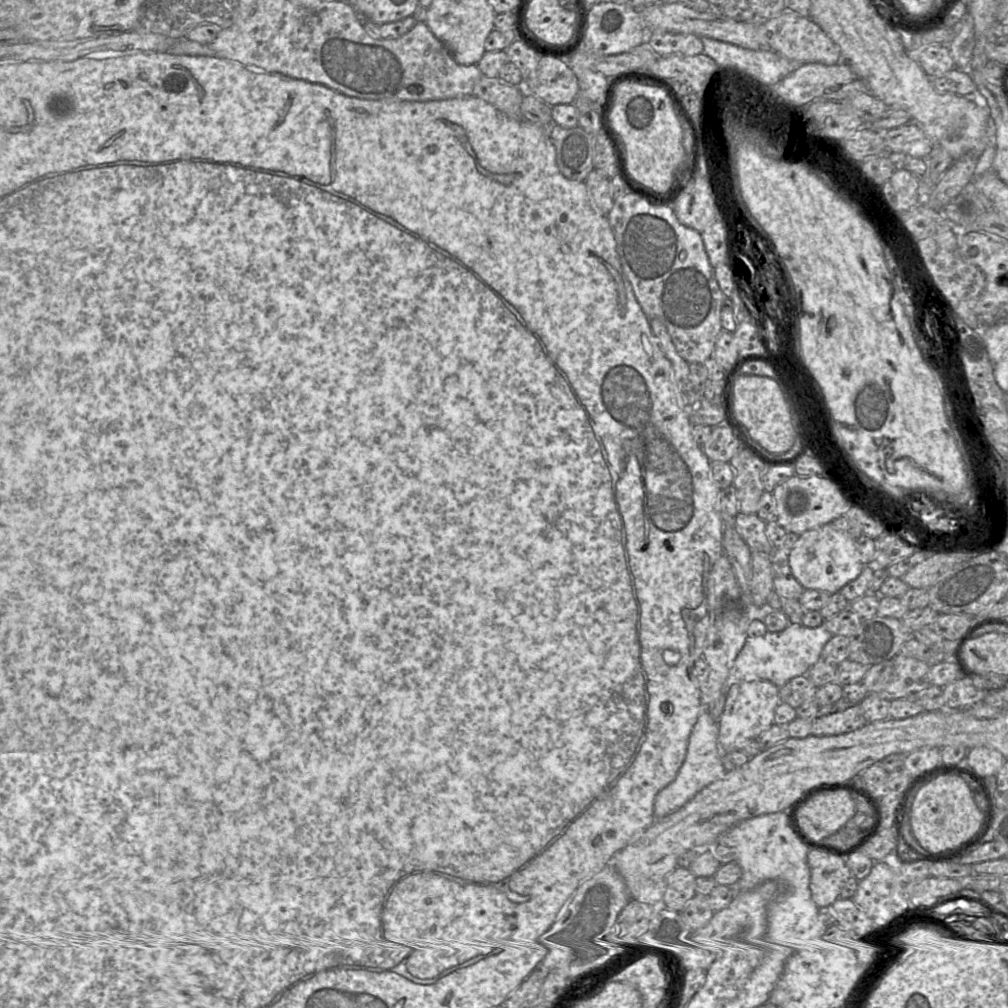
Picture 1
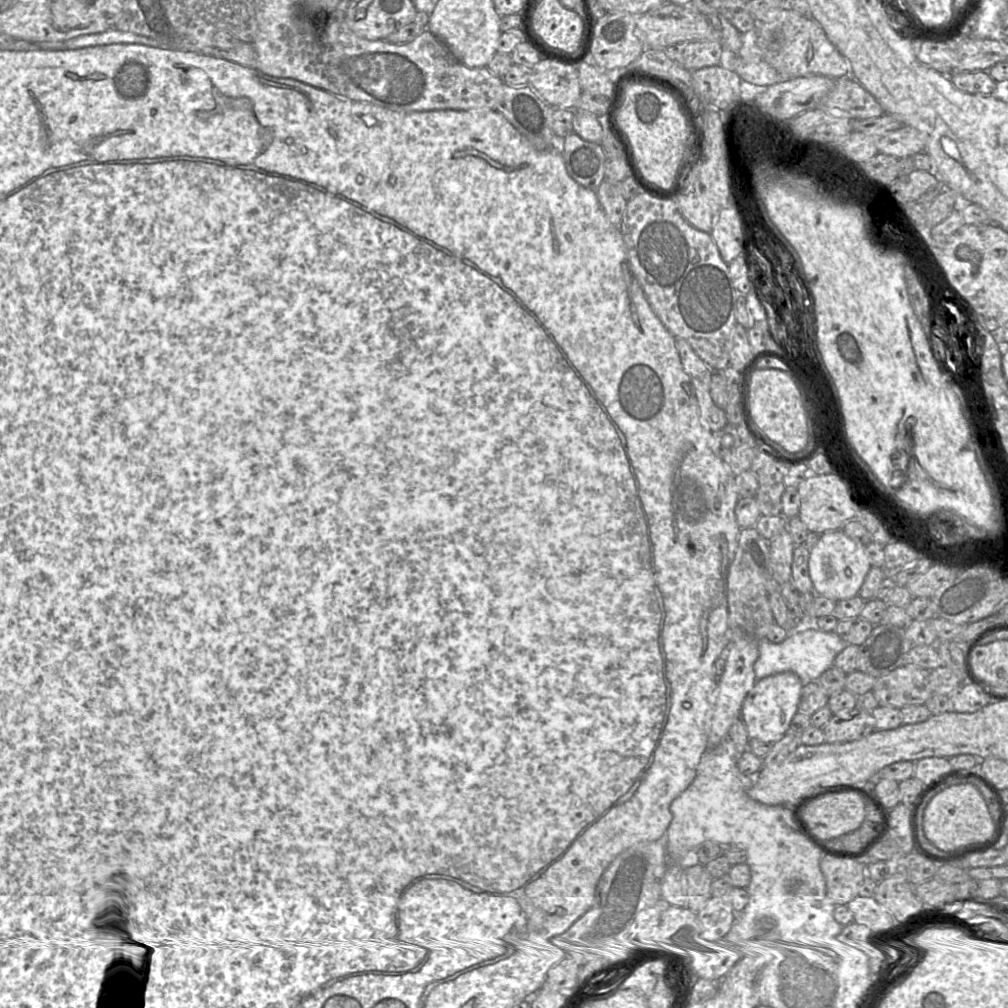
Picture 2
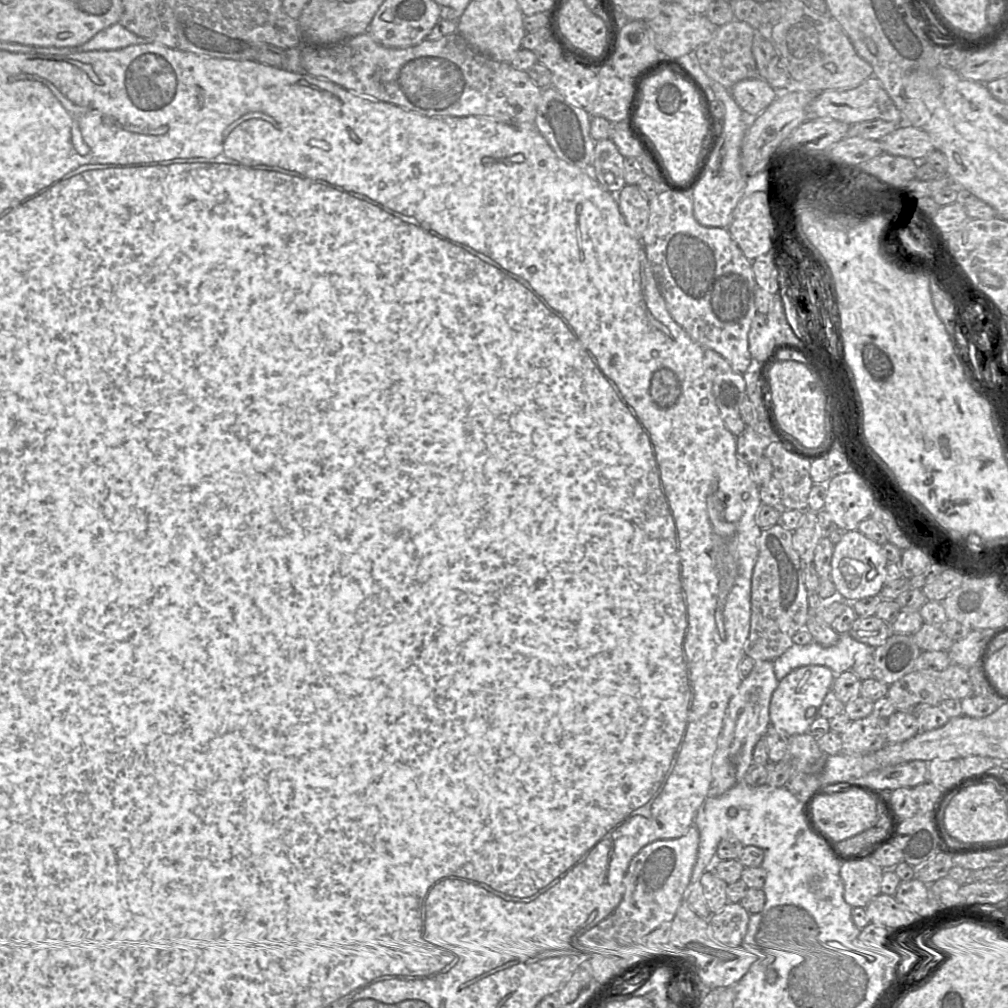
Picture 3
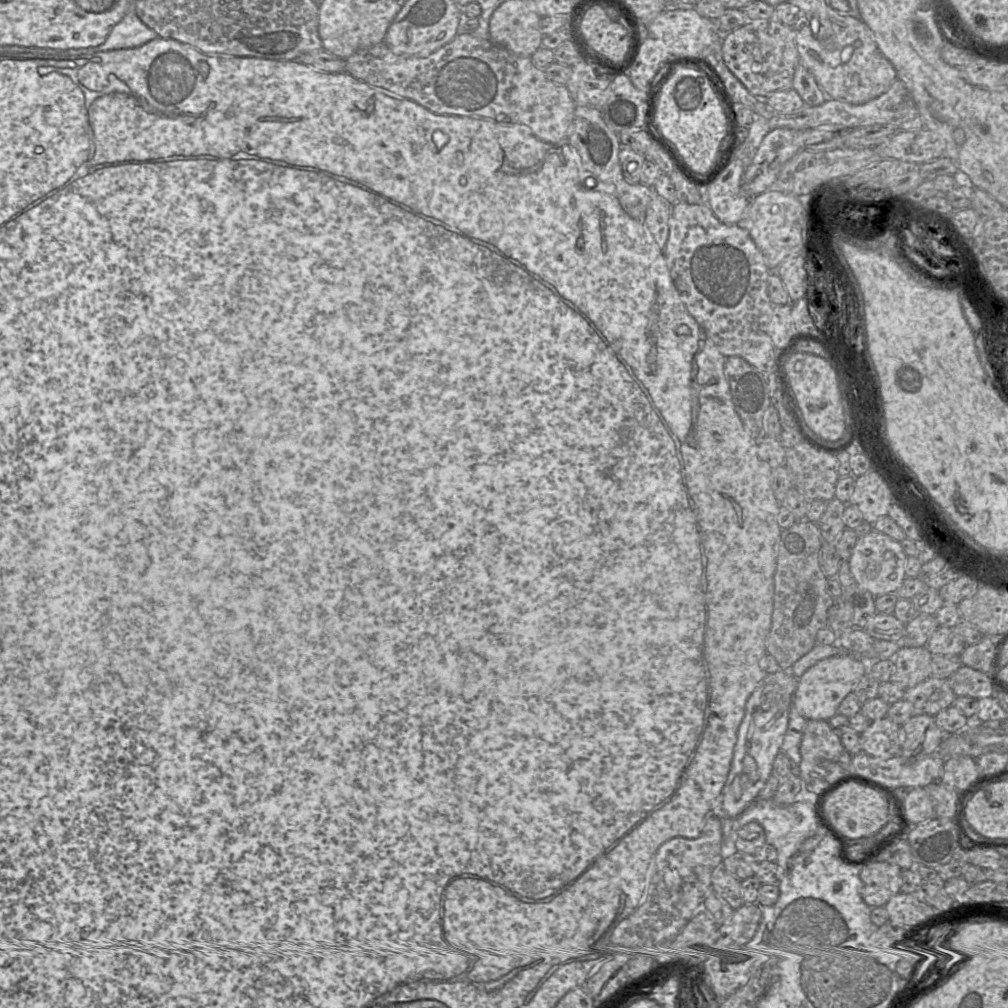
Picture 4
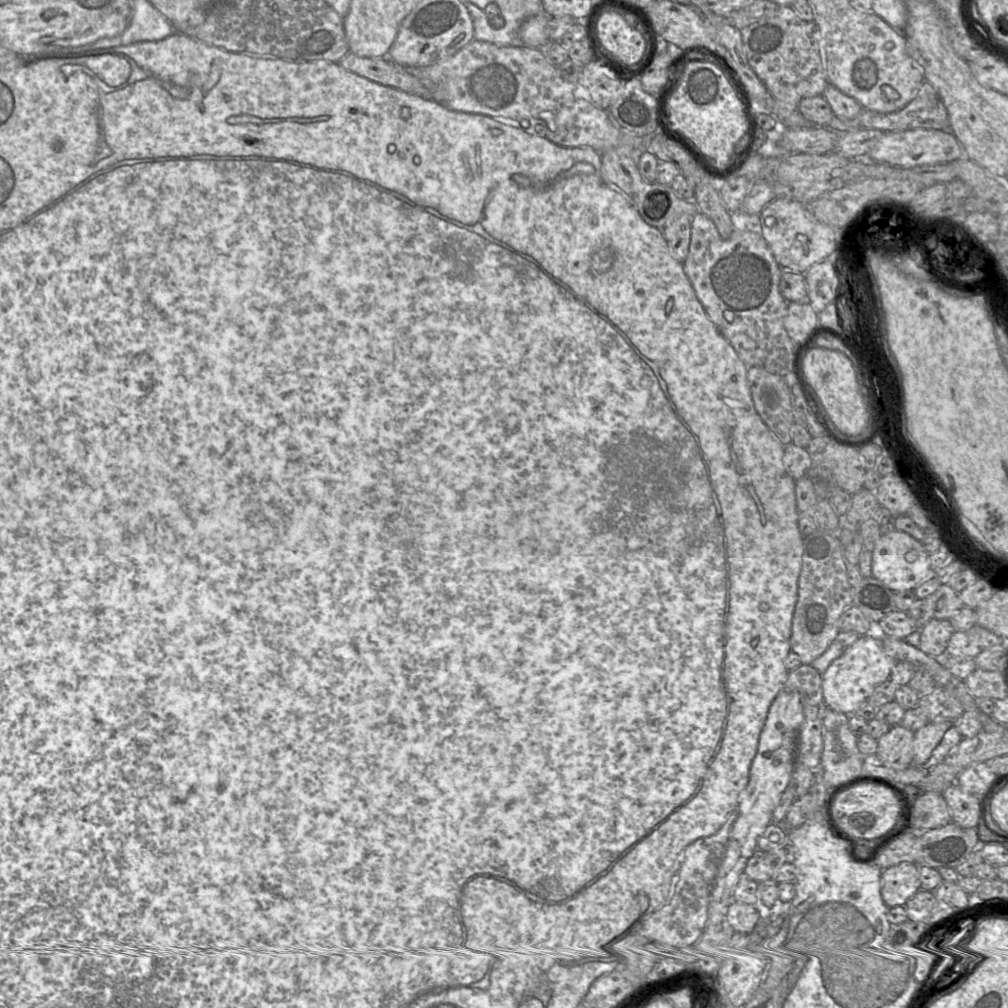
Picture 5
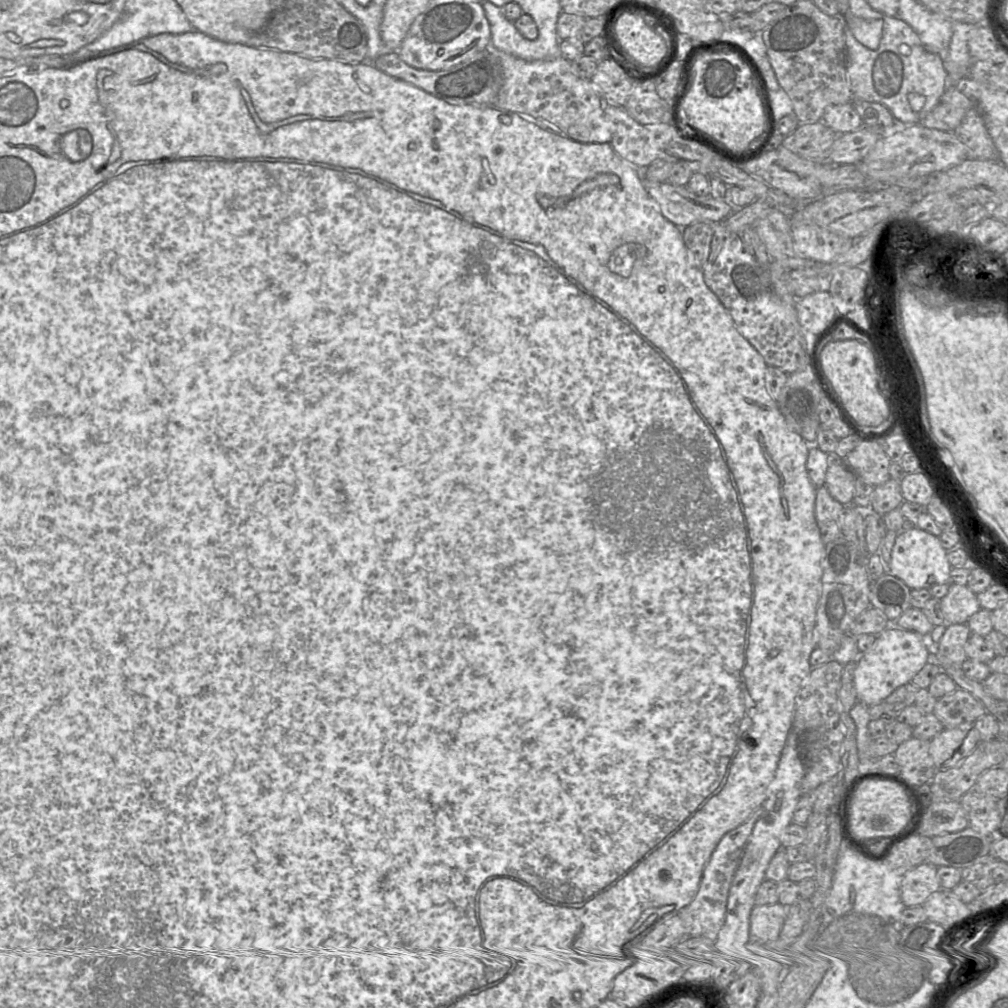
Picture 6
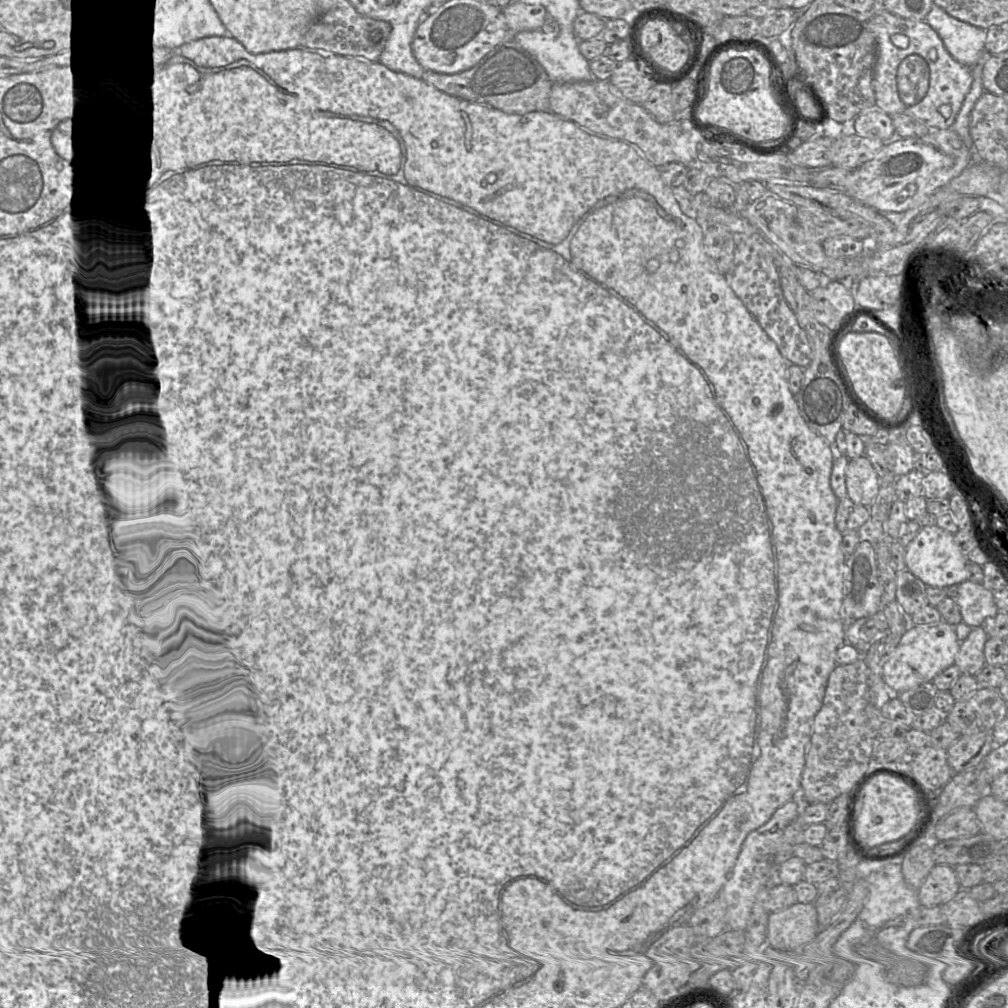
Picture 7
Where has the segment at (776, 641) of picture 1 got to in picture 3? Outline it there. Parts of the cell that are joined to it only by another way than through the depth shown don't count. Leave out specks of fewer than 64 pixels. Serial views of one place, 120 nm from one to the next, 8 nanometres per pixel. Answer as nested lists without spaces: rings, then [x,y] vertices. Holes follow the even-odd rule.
[[[840,634],[839,640],[831,646],[823,646],[816,641],[806,645],[794,644],[785,653],[773,661],[774,672],[778,680],[791,671],[806,665],[822,665],[831,669],[835,675],[851,670],[857,655],[871,655],[873,649],[870,645],[854,639],[850,634]]]

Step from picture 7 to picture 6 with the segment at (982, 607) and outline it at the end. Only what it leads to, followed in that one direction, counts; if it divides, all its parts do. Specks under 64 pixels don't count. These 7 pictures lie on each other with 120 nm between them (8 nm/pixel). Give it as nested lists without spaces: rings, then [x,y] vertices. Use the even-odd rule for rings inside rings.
[[[952,584],[940,602],[945,625],[966,624],[973,614],[982,609],[977,594],[961,584]]]

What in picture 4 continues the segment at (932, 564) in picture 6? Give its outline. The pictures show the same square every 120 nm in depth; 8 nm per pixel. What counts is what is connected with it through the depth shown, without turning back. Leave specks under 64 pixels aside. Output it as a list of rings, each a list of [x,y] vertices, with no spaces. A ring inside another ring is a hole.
[[[872,529],[859,538],[848,559],[848,565],[855,582],[871,594],[878,596],[894,593],[902,585],[907,578],[907,559],[908,555],[899,541]]]

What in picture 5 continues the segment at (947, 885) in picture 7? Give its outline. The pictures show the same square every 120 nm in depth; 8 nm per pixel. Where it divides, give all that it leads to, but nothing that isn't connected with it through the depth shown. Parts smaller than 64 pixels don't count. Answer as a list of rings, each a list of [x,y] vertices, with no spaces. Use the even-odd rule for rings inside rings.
[[[901,863],[883,869],[881,896],[889,908],[904,906],[920,890],[919,867],[914,863]]]

